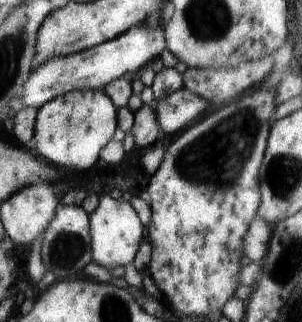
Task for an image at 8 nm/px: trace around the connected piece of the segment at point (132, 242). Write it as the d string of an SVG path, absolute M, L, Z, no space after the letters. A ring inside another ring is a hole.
M107 193L99 197L99 205L92 211L91 233L93 262L107 269L130 264L144 238L144 228L128 201L114 199Z

